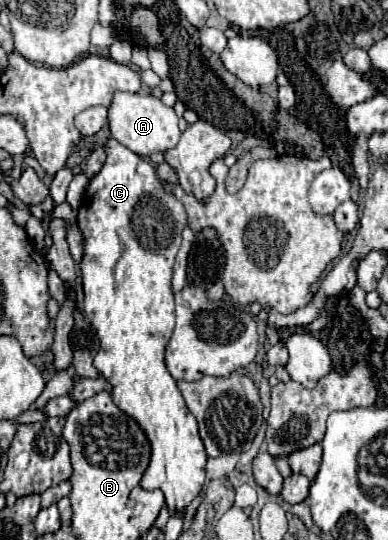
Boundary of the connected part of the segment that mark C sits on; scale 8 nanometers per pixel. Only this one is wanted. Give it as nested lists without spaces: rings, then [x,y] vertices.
[[[112,138],[108,140],[106,152],[106,164],[90,180],[78,214],[78,228],[84,236],[84,256],[80,262],[84,316],[96,328],[100,340],[94,368],[112,386],[110,394],[114,404],[126,416],[134,418],[150,440],[150,464],[140,480],[140,486],[144,490],[162,490],[170,514],[180,514],[186,512],[192,500],[200,494],[204,484],[204,466],[208,460],[204,444],[198,436],[198,424],[192,412],[186,408],[176,380],[170,376],[164,364],[164,350],[174,330],[174,258],[182,242],[182,228],[188,220],[182,204],[172,194],[162,190],[164,182],[158,180],[154,164],[130,152]]]

